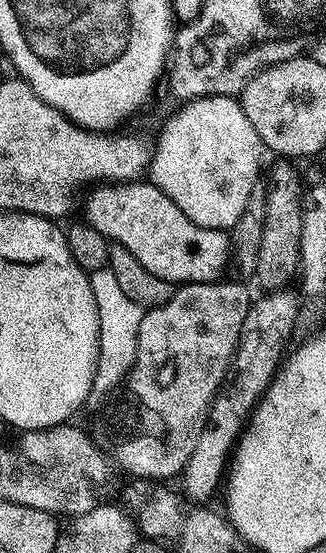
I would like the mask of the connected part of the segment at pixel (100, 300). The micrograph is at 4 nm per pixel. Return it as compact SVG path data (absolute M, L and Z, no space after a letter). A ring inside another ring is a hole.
M107 266L89 276L89 285L95 294L95 306L99 318L99 350L97 351L97 369L93 375L93 388L89 391L89 400L105 400L113 391L126 383L137 357L139 342L139 322L143 315L141 307L119 287L115 274Z

